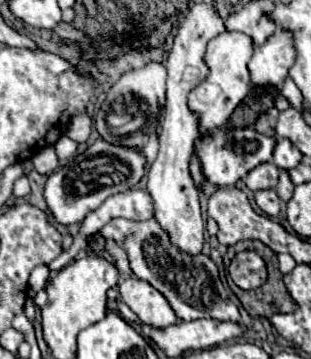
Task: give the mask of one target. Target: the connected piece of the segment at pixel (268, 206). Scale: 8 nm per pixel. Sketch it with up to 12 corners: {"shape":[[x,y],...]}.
{"shape":[[272,189],[256,193],[256,205],[278,217],[280,199]]}

